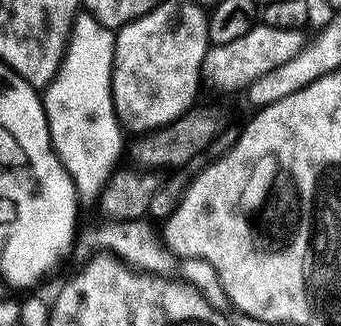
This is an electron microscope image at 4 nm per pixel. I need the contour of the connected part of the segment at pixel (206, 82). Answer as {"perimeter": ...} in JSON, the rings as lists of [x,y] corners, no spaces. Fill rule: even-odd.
{"perimeter":[[[260,22],[246,34],[242,34],[242,38],[234,38],[234,42],[212,44],[200,66],[203,87],[213,88],[216,92],[247,89],[248,85],[262,78],[262,74],[270,74],[270,70],[282,66],[282,62],[290,62],[290,58],[299,54],[306,43],[304,35],[303,31],[286,32],[267,28]]]}

